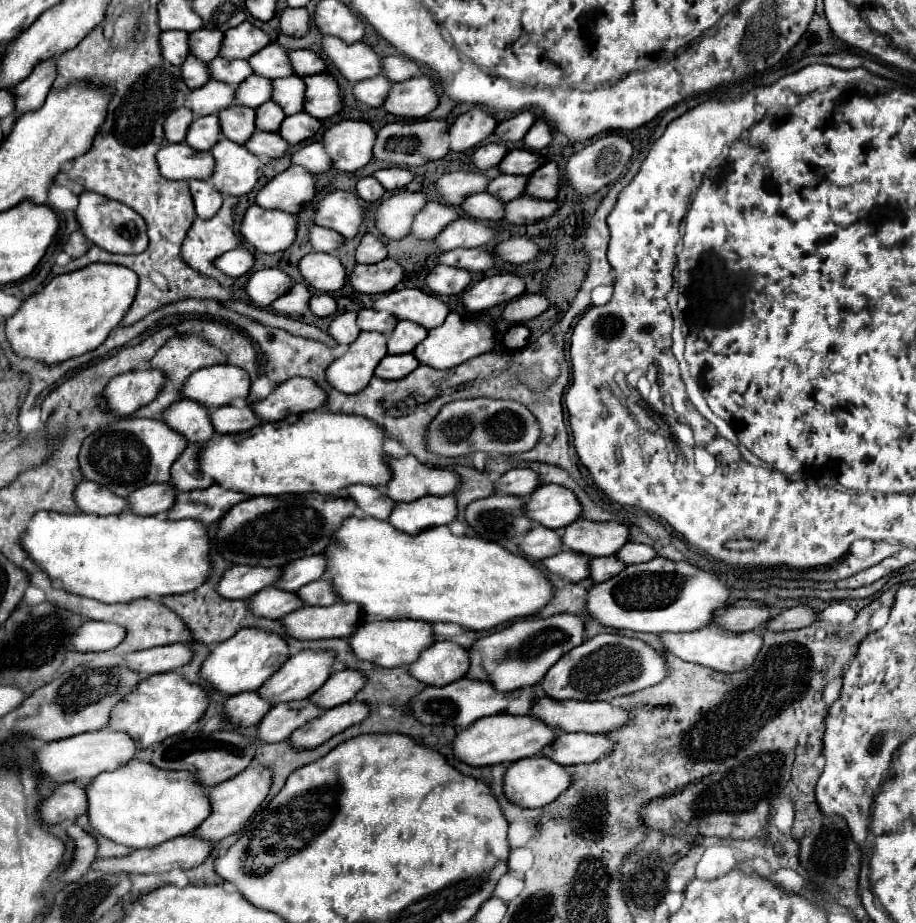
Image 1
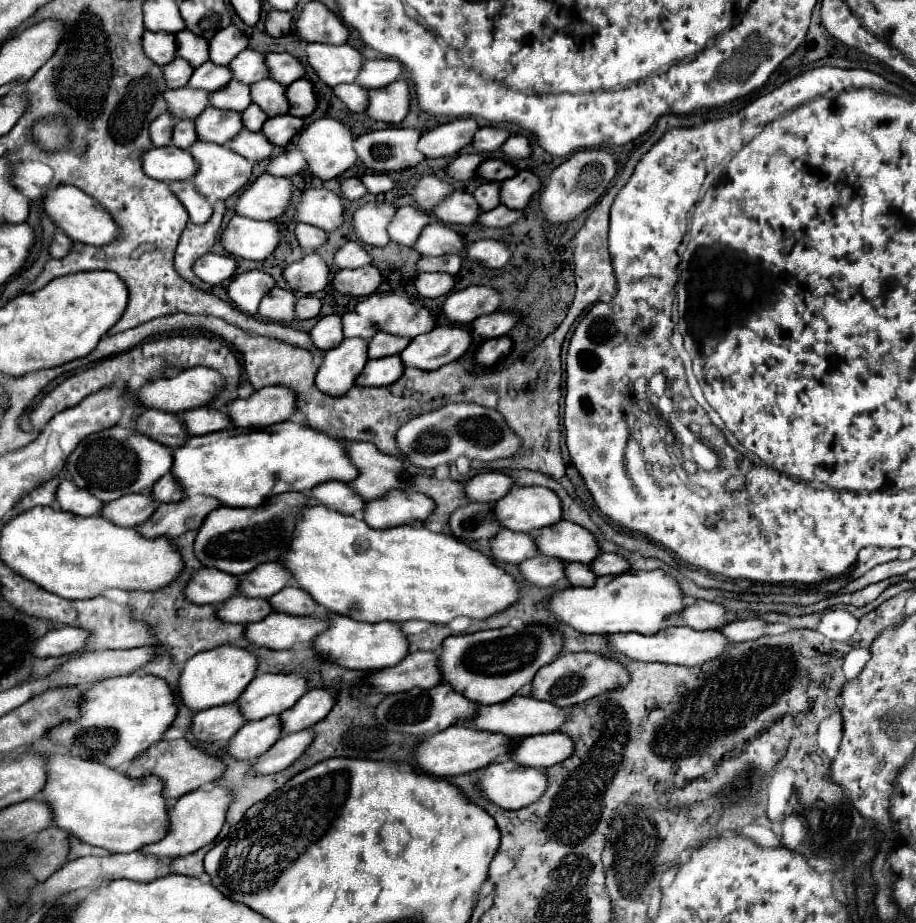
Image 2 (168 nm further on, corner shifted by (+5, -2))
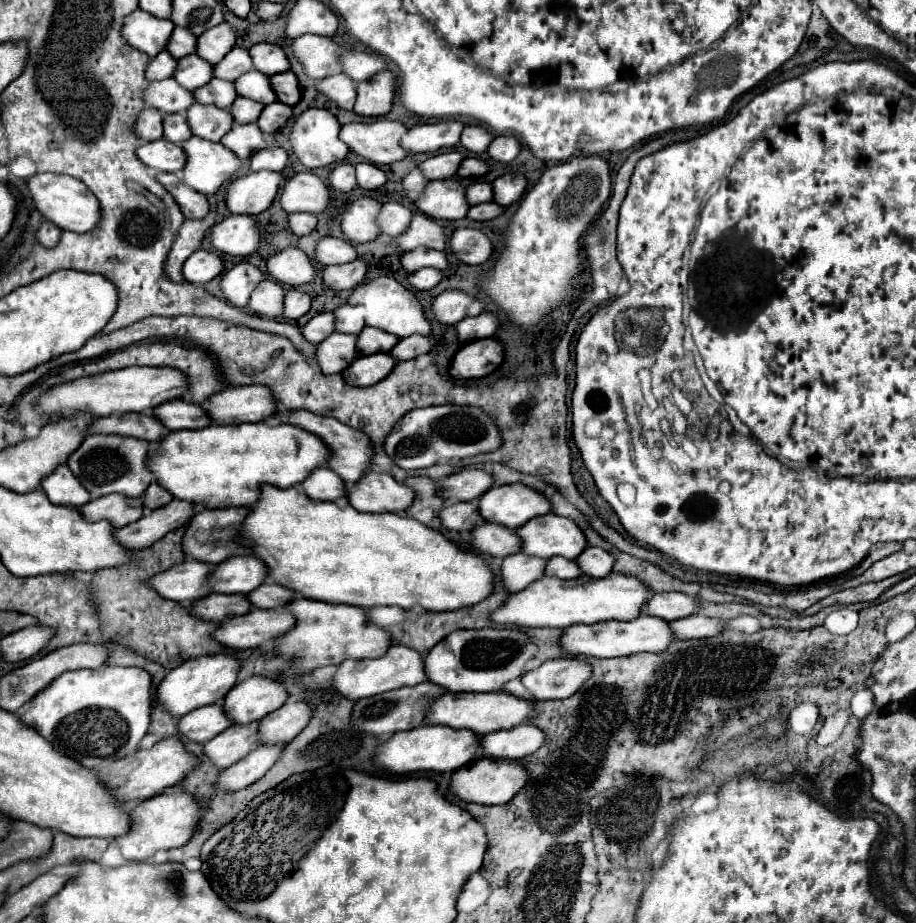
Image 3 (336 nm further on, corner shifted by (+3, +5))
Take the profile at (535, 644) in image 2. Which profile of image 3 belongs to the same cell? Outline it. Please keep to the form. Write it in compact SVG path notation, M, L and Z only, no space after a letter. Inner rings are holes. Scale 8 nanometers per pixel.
M515 626L481 628L481 630L455 630L449 636L445 636L443 642L439 642L439 646L433 646L433 650L425 656L427 680L443 686L449 692L475 692L475 690L497 692L497 690L505 688L507 682L521 678L525 674L525 664L531 658L535 658L535 652L537 652L535 642Z

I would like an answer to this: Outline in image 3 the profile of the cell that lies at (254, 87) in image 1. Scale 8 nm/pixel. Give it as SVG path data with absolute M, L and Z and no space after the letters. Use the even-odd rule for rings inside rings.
M213 78L207 86L201 86L193 94L199 104L213 104L219 108L229 108L237 98L235 84L227 80L219 80L219 78Z

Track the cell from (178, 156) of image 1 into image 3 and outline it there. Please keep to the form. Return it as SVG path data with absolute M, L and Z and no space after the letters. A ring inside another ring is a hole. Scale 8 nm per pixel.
M159 138L153 142L143 142L137 148L137 156L145 166L155 168L159 172L179 172L179 170L183 170L185 162L187 162L185 150L181 150L179 144L173 144L165 138Z

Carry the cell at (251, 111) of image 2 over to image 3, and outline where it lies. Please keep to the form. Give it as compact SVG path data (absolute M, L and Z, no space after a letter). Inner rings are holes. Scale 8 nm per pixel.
M237 98L231 106L231 114L235 118L235 122L239 124L249 124L249 122L257 122L261 112L263 112L263 104L253 102L249 98Z

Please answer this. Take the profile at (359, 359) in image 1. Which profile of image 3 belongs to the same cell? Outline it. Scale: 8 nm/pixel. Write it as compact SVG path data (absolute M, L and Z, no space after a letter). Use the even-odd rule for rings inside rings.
M333 332L317 346L315 354L323 374L339 374L357 358L357 336Z

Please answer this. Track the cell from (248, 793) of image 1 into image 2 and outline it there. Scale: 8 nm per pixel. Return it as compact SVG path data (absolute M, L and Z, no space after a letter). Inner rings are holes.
M211 785L211 787L201 787L195 791L185 793L183 797L179 797L173 805L167 807L167 815L169 815L169 829L167 835L151 845L145 845L141 851L147 855L155 855L155 857L185 857L191 855L195 851L199 851L201 847L209 845L221 831L223 823L225 823L225 813L229 809L231 803L231 795L227 789L219 787L219 785Z

